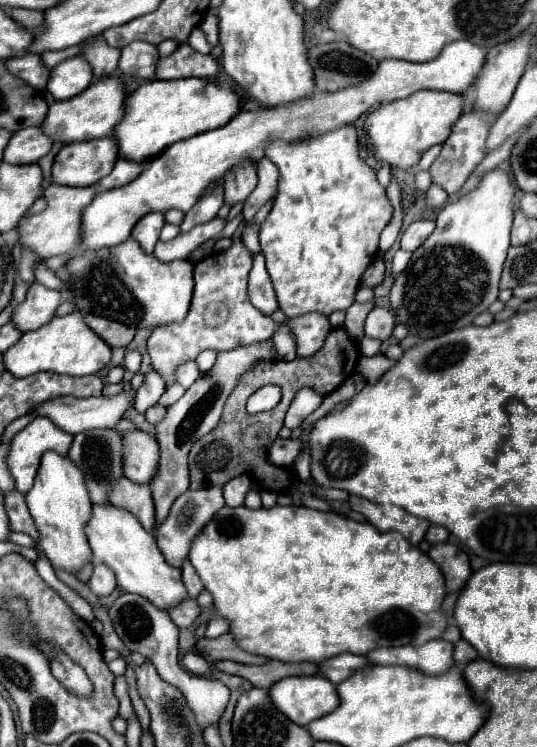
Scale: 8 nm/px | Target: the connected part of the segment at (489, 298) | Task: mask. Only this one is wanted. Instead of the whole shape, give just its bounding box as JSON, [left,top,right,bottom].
[391,168,519,340]

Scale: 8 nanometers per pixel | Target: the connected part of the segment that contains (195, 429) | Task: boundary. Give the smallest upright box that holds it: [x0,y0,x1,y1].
[151,340,275,526]

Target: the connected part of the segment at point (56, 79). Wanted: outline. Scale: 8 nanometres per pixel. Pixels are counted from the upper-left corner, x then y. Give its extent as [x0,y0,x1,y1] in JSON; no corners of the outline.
[47,54,93,100]

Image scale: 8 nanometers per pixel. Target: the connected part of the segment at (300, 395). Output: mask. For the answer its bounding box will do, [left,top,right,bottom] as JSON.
[285,388,323,430]

